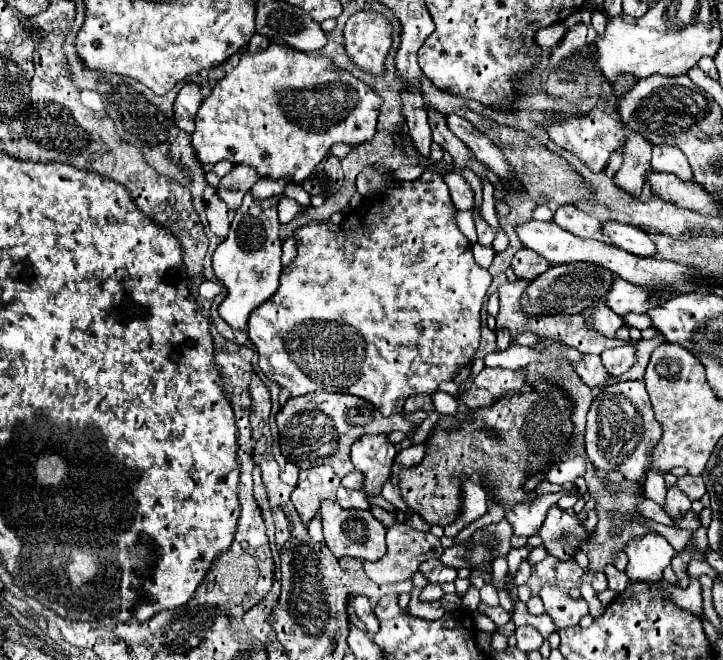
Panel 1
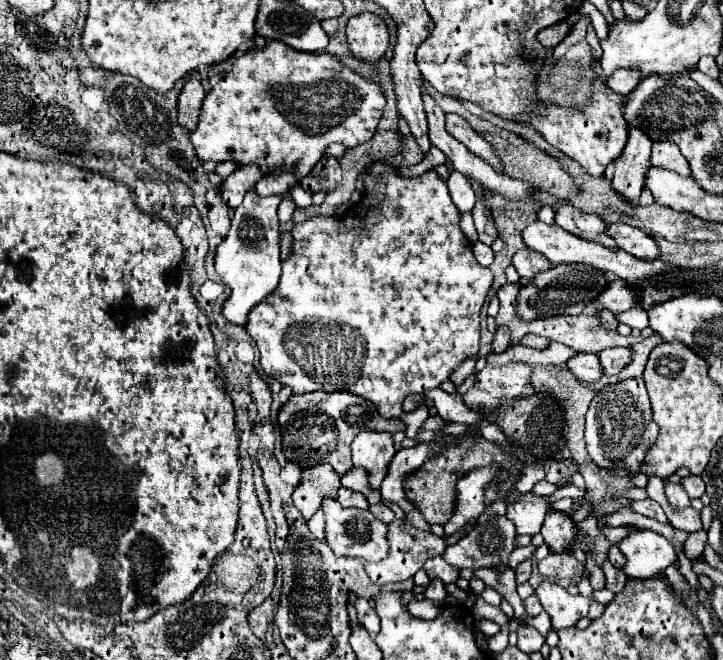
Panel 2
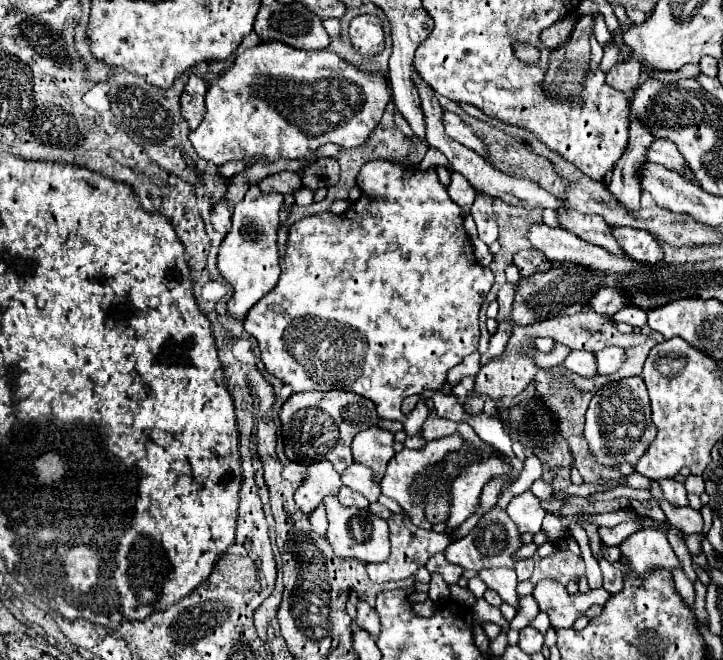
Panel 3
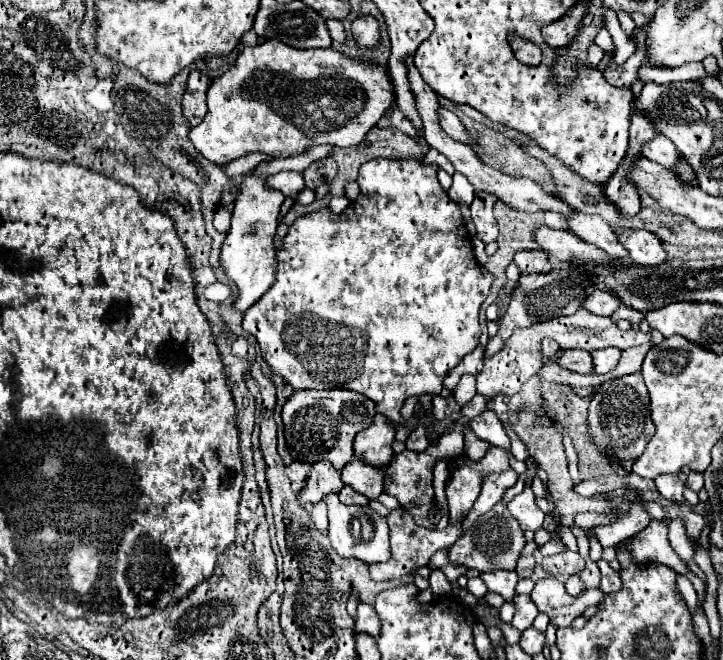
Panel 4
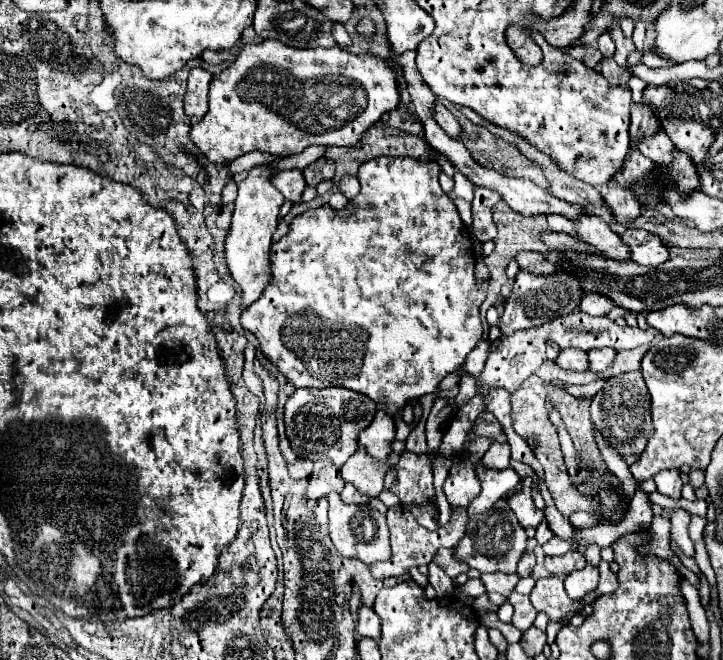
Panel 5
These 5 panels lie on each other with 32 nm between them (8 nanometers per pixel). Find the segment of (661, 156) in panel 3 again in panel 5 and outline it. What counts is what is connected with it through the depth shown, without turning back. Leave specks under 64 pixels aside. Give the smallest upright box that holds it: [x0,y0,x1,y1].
[638,132,676,166]

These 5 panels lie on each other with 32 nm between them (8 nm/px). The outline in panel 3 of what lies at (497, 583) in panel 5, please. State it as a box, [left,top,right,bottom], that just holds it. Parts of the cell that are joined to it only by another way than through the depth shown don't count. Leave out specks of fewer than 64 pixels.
[478,567,519,611]

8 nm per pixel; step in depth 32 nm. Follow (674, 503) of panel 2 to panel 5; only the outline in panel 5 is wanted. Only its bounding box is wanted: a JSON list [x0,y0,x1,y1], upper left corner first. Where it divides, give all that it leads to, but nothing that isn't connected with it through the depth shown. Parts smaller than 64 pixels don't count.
[654,470,682,500]

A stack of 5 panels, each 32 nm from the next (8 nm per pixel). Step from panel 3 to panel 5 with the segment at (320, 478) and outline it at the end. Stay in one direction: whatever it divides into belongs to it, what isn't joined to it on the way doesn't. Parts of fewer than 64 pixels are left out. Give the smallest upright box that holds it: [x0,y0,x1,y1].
[306,460,344,502]

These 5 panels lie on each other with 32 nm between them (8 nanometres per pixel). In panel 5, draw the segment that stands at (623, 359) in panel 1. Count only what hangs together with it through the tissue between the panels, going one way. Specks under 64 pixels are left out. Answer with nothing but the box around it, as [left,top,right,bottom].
[590,348,616,372]

